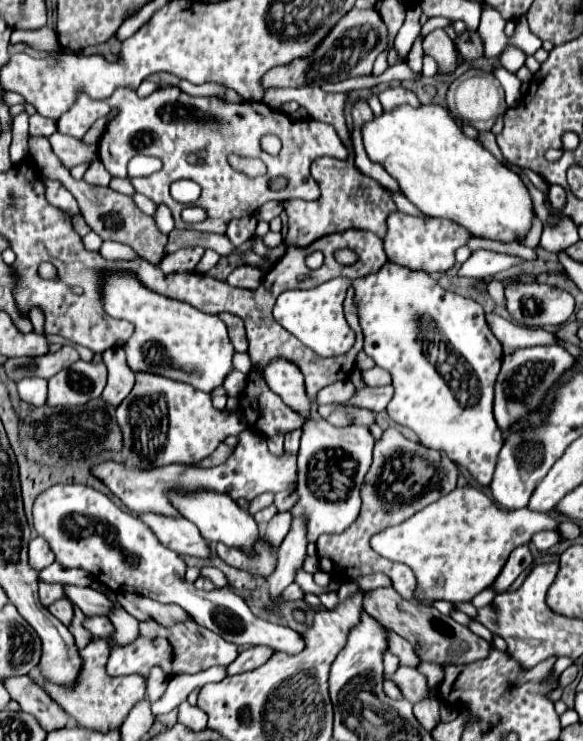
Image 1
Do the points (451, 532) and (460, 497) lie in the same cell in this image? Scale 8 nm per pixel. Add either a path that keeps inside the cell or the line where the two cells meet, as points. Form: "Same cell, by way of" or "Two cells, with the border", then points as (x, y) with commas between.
Same cell, by way of (454, 514)

